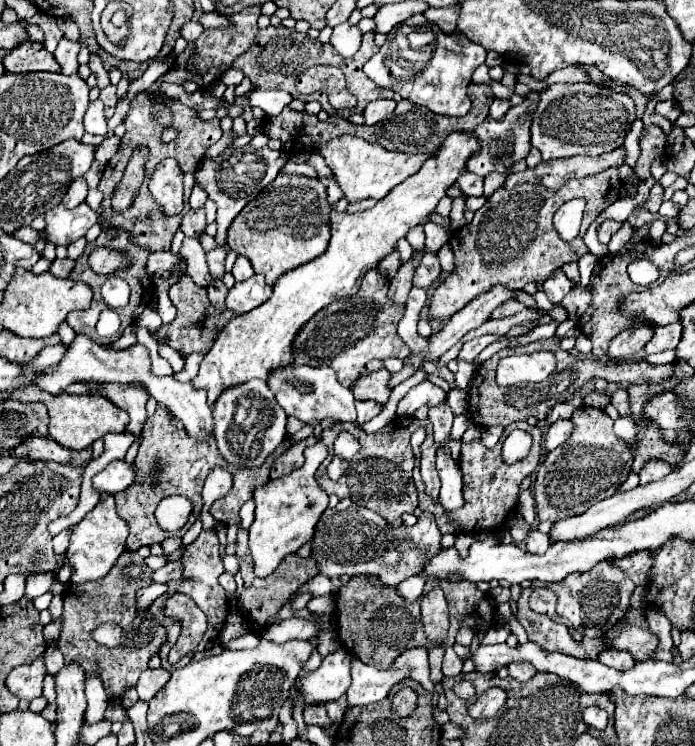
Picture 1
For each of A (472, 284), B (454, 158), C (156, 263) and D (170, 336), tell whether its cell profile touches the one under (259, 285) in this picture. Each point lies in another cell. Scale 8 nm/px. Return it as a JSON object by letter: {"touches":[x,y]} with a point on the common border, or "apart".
{"A":"apart","B":{"touches":[258,305]},"C":"apart","D":{"touches":[231,311]}}

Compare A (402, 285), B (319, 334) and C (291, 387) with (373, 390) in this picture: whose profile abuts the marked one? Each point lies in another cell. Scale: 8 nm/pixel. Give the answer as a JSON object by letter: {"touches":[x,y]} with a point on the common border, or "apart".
{"A":"apart","B":{"touches":[356,379]},"C":{"touches":[352,394]}}

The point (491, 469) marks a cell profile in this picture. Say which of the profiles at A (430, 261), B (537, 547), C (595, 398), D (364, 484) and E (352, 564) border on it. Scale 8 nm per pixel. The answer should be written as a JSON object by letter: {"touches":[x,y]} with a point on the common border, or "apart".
{"A":"apart","B":"apart","C":"apart","D":{"touches":[419,466]},"E":{"touches":[435,521]}}

